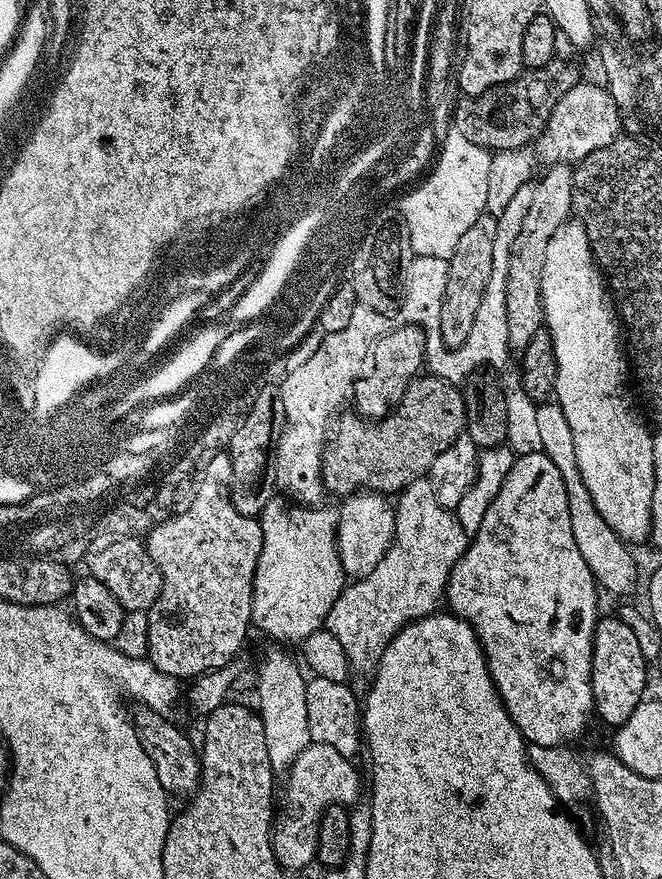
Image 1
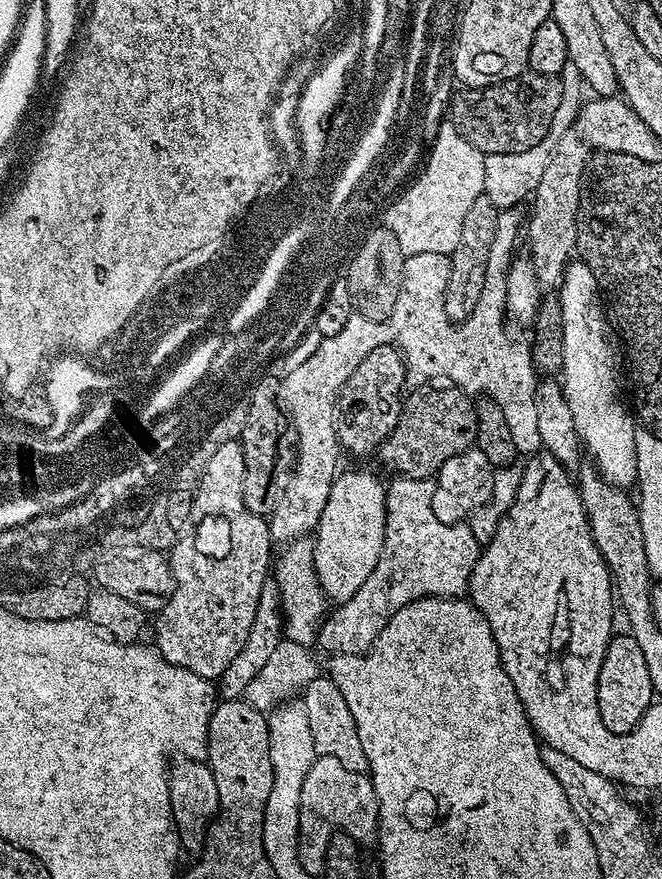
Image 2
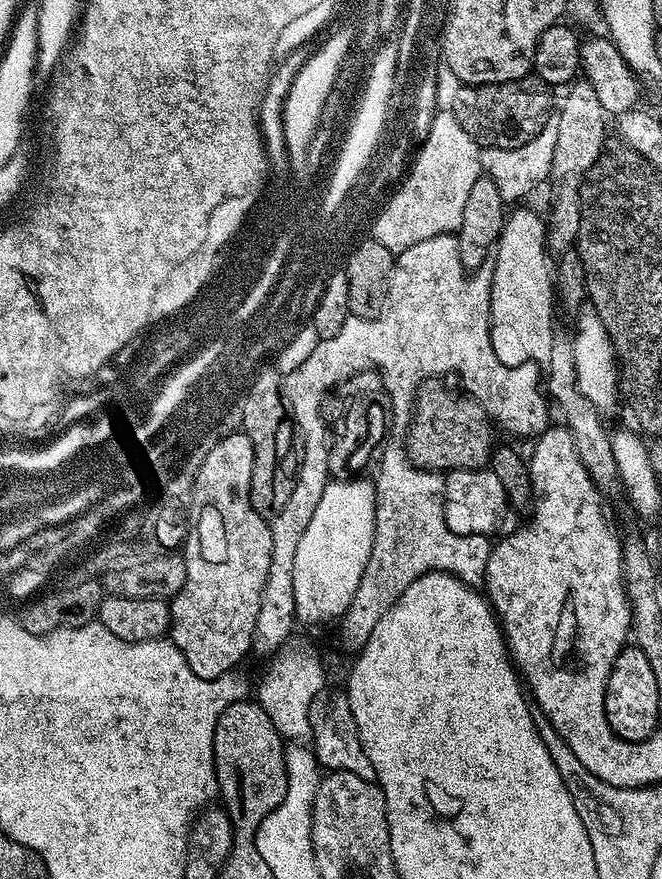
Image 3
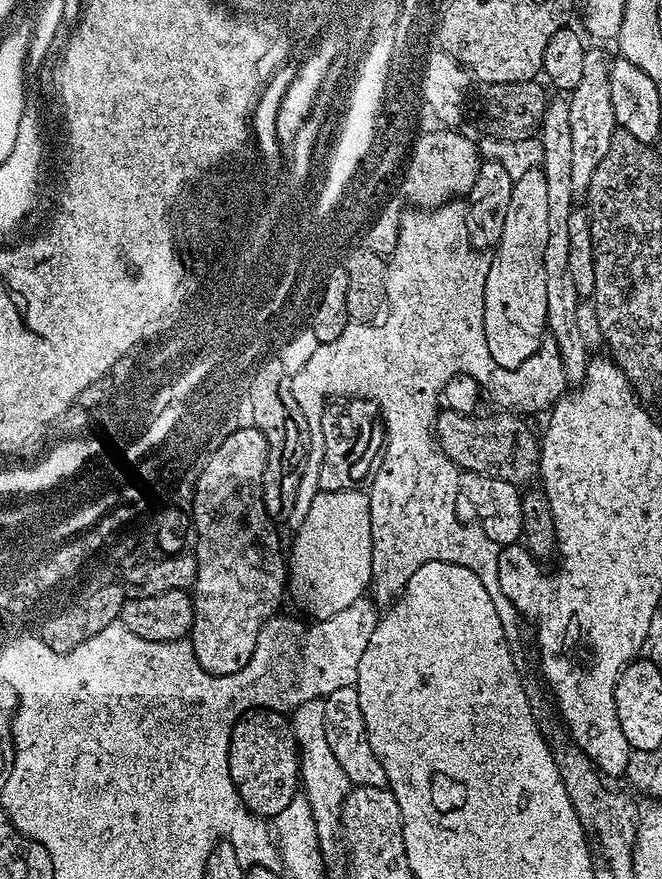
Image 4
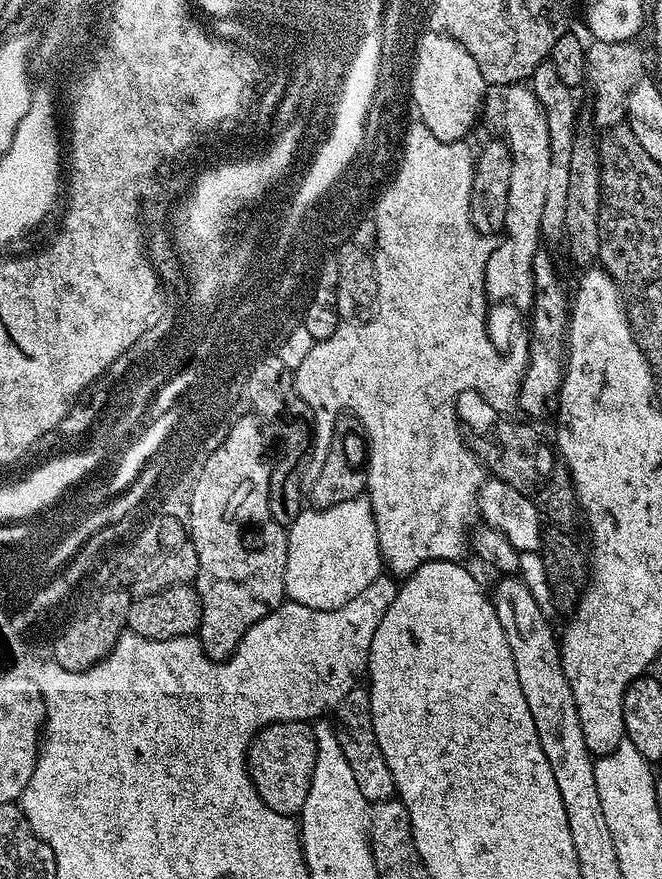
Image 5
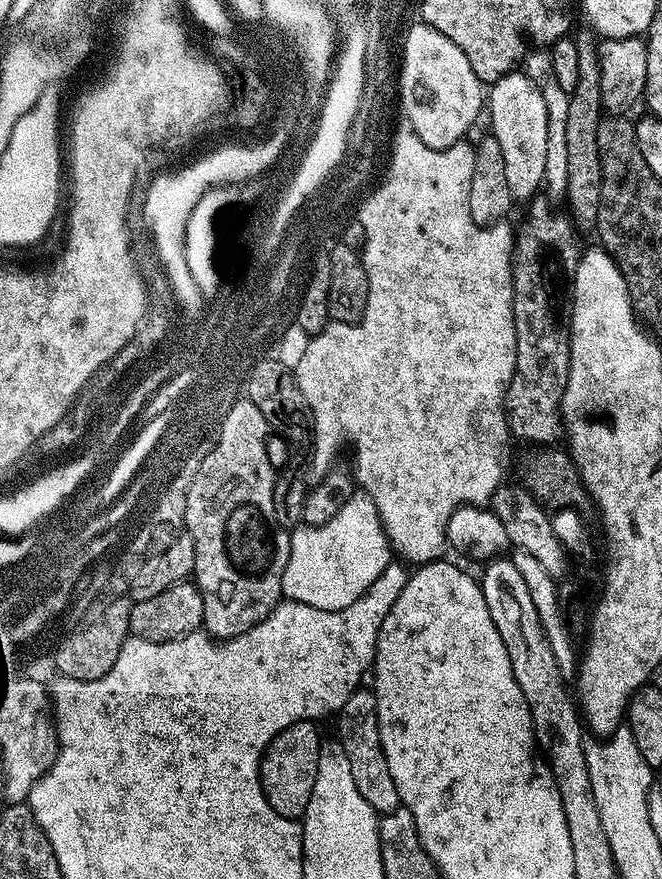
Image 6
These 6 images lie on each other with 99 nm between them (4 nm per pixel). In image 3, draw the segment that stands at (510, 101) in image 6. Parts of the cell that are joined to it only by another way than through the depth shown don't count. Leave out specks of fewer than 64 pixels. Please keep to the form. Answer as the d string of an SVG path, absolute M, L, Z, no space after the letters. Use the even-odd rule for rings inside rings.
M522 206L515 207L516 209L513 213L512 211L507 215L505 219L505 224L503 228L503 233L500 235L500 240L497 244L495 252L497 254L497 260L495 264L495 270L493 272L493 282L491 284L491 318L490 318L490 332L492 340L492 348L494 348L494 353L498 360L502 362L506 367L518 366L524 359L527 361L532 361L533 363L540 366L541 369L546 370L550 362L550 346L552 345L552 338L554 335L554 327L552 328L552 300L554 304L554 280L552 277L552 272L550 268L546 266L546 258L544 252L546 253L546 244L544 241L544 220L542 216L538 216L534 211L528 208L520 208Z

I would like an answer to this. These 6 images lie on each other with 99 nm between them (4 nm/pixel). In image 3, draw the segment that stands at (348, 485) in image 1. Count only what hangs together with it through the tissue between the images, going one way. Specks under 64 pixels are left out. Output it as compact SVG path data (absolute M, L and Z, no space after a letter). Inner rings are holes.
M443 379L428 380L420 385L420 391L414 397L414 411L406 430L408 431L408 444L406 443L408 458L417 468L441 474L453 468L483 468L492 459L494 447L492 428L494 428L492 417L472 396L461 394L459 391L450 391L444 386Z

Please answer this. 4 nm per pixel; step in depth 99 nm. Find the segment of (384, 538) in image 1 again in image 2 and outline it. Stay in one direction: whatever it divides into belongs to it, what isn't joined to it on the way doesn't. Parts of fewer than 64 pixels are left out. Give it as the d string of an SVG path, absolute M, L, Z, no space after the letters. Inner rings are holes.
M341 471L333 482L325 509L314 529L314 566L325 597L344 604L358 594L358 586L370 578L382 554L386 526L386 488L368 472Z

